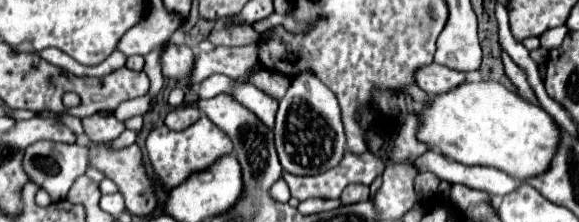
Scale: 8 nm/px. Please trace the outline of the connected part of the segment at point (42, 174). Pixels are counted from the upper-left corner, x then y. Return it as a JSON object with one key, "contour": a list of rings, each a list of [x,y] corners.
{"contour":[[[36,141],[26,147],[22,167],[32,183],[36,183],[40,189],[46,189],[52,203],[64,201],[68,189],[72,187],[74,179],[80,177],[88,167],[88,149],[68,143],[54,143],[54,141]]]}

